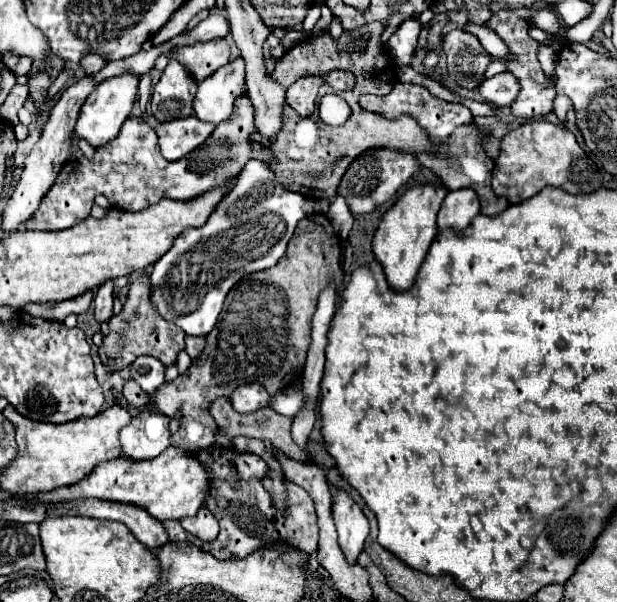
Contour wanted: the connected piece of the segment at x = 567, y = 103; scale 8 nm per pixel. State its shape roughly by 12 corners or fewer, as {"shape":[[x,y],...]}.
{"shape":[[565,95],[555,99],[555,115],[565,119],[571,99]]}

